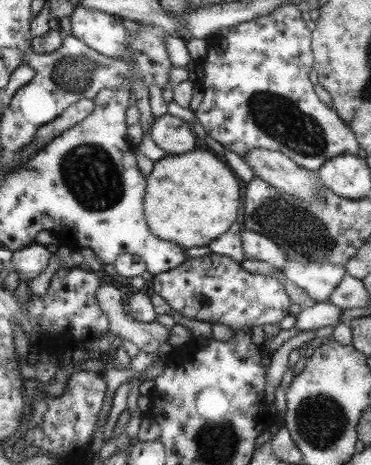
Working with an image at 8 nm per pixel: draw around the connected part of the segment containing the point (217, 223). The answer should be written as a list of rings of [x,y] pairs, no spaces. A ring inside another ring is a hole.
[[[194,149],[184,154],[166,155],[154,161],[150,174],[146,175],[145,217],[147,224],[148,220],[150,220],[149,228],[154,228],[154,236],[162,236],[162,240],[176,244],[185,250],[193,247],[208,247],[208,244],[212,240],[218,238],[220,234],[224,234],[224,232],[228,230],[228,226],[236,220],[236,216],[238,216],[238,206],[240,206],[240,184],[238,184],[236,176],[230,172],[230,168],[228,168],[224,162],[220,162],[220,160],[218,160],[214,154],[210,154],[210,152],[202,152],[202,150]]]

